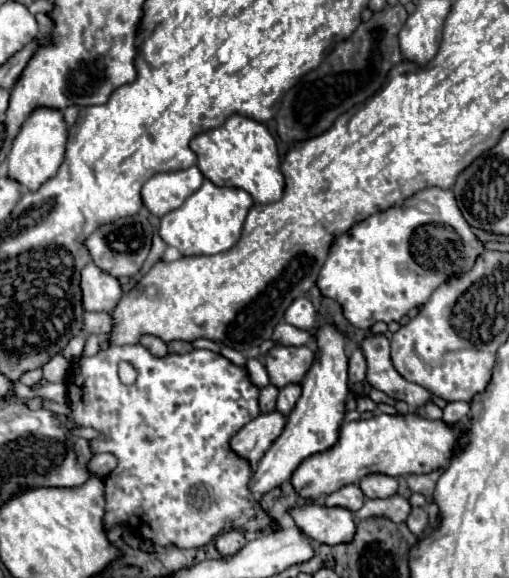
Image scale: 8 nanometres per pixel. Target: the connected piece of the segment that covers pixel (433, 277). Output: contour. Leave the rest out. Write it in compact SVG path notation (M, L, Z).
M424 188L402 202L402 206L376 212L364 222L356 224L350 232L338 236L320 270L318 288L324 296L336 300L342 306L344 316L350 320L352 326L368 330L380 320L398 322L402 316L408 314L410 308L422 306L422 302L426 302L426 298L430 298L430 294L442 282L446 282L446 278L470 270L482 250L484 244L474 236L470 224L464 220L454 192L442 188Z

